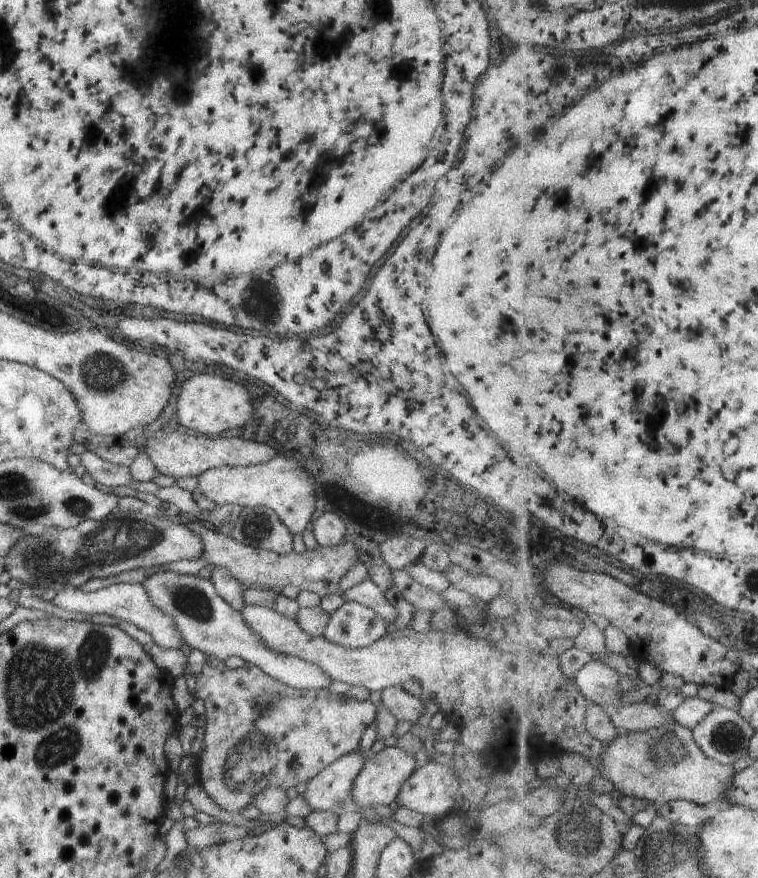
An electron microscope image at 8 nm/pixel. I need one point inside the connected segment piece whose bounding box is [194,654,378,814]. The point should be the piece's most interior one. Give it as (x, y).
(259, 732)

